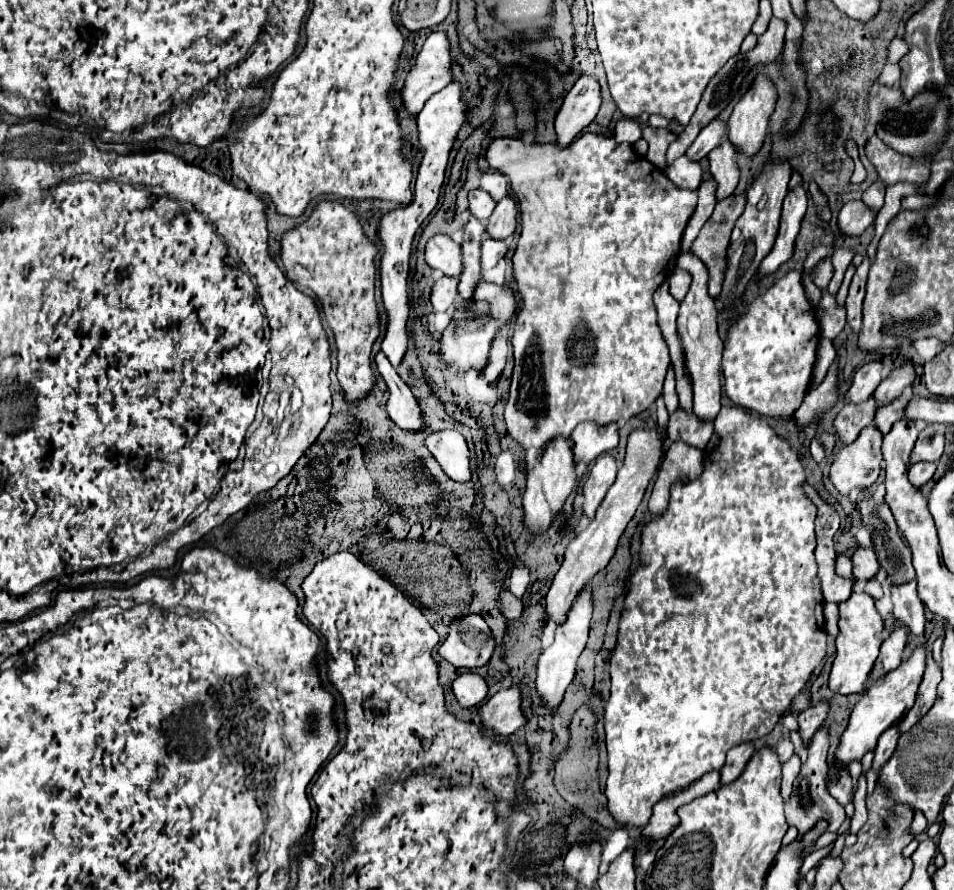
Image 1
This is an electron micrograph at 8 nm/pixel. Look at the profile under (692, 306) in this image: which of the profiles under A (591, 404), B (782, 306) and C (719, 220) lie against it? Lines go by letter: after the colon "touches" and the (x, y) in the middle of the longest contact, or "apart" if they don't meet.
A: touches (677, 259)
B: touches (720, 365)
C: touches (707, 273)

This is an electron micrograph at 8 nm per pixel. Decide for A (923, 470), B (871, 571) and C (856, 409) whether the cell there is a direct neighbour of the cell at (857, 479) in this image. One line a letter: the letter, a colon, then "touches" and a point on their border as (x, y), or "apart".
A: apart
B: apart
C: touches (859, 434)

